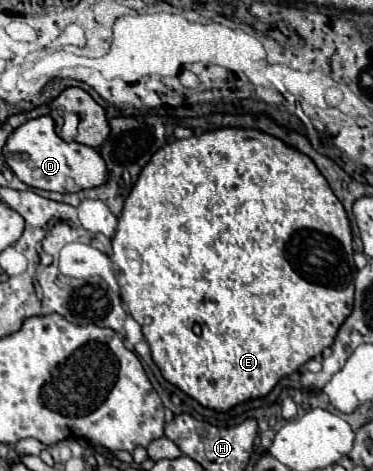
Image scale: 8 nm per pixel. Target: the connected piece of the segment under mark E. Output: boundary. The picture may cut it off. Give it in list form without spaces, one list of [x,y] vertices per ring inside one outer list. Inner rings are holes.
[[[220,128],[200,136],[190,136],[186,140],[174,140],[156,150],[150,162],[142,168],[132,192],[124,202],[124,210],[118,218],[118,228],[112,236],[111,244],[110,259],[120,286],[120,296],[126,302],[130,316],[142,326],[146,342],[152,348],[152,358],[162,370],[162,376],[206,408],[224,412],[244,400],[266,396],[282,376],[296,372],[304,362],[320,356],[322,350],[334,342],[340,324],[352,312],[350,298],[354,298],[354,258],[352,230],[346,210],[330,190],[326,178],[306,154],[262,130]]]

